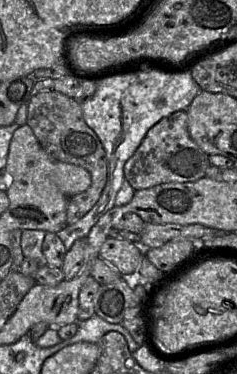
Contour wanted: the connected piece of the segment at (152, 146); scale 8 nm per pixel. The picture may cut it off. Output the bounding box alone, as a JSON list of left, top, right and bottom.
[124,111,211,189]

